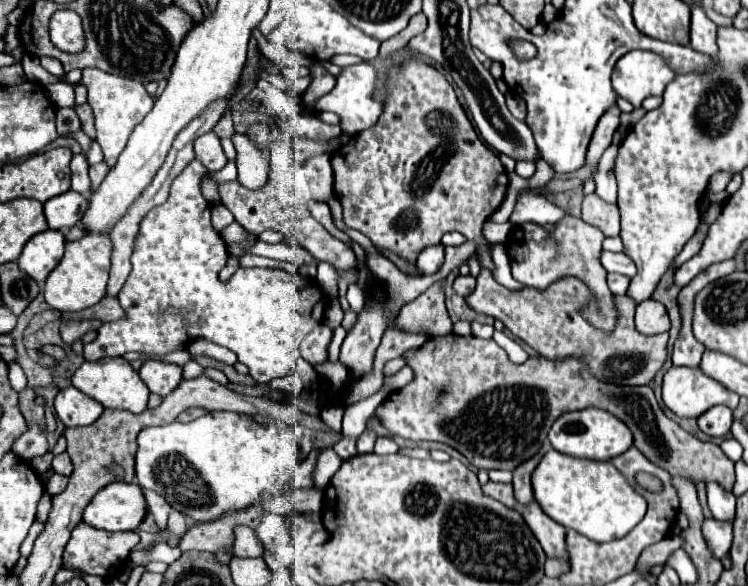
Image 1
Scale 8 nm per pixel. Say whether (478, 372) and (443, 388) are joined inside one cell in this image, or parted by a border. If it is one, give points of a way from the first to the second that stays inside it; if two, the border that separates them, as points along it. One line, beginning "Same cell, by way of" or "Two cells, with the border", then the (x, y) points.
Same cell, by way of (462, 397)

